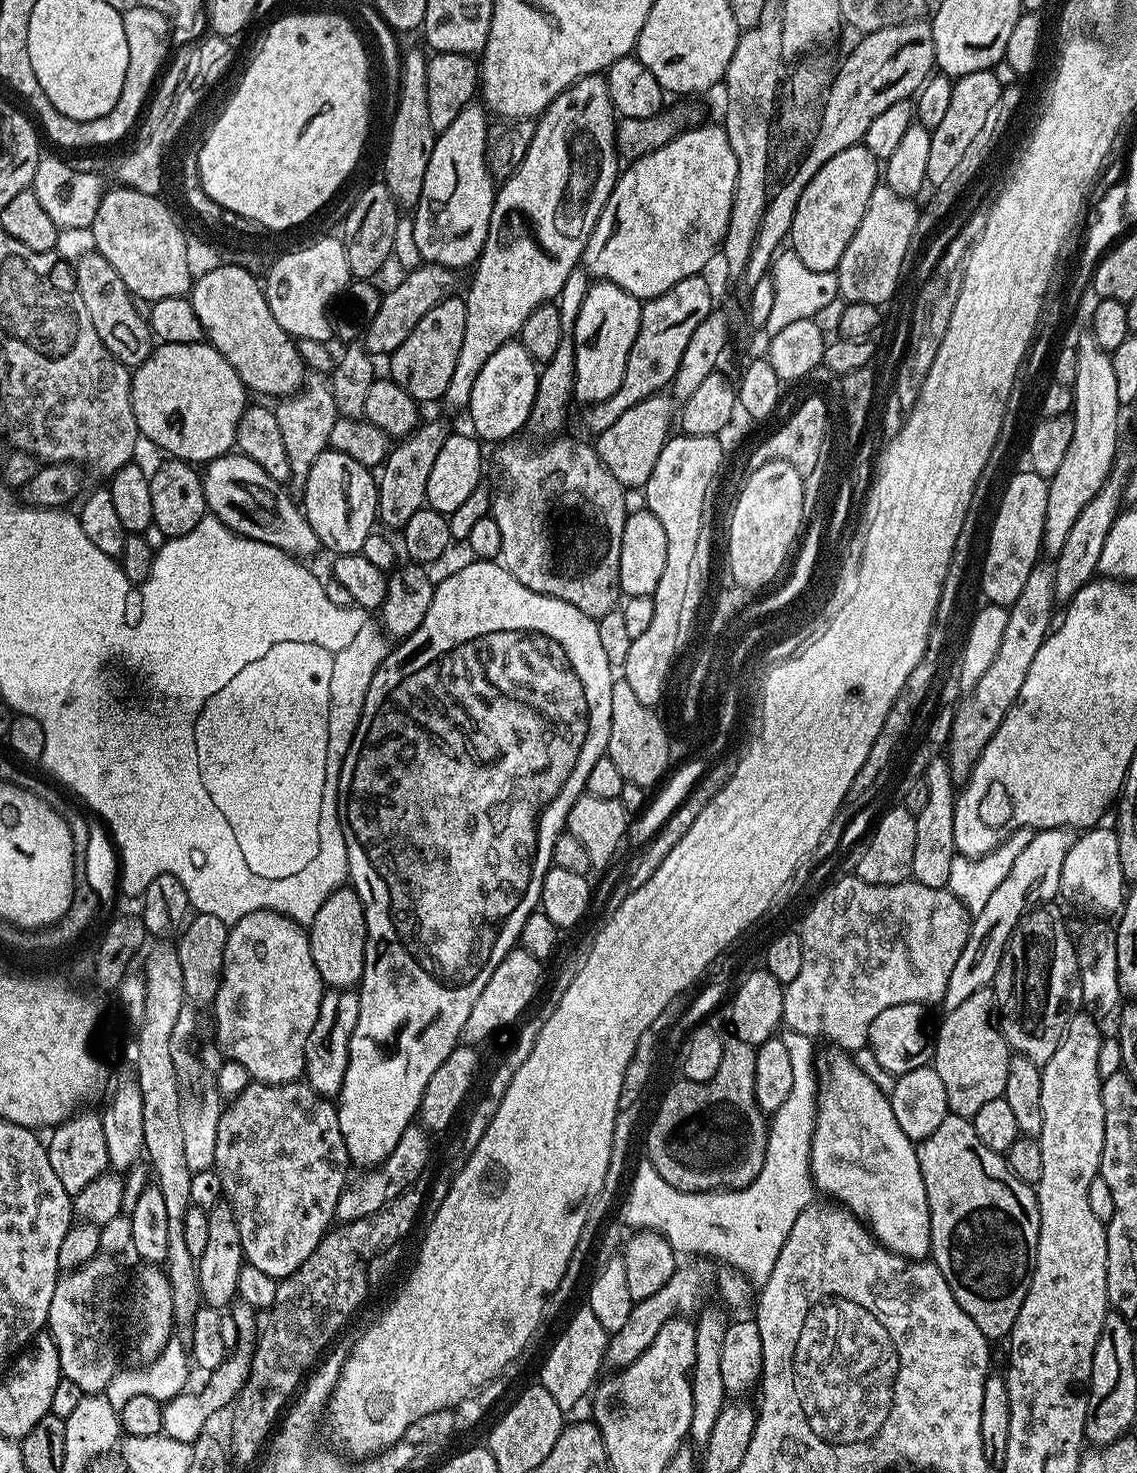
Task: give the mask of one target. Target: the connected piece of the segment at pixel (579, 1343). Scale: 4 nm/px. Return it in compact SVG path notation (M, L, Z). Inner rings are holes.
M580 1306L569 1318L564 1333L553 1342L538 1376L538 1383L550 1390L550 1395L554 1397L554 1402L558 1402L560 1408L571 1410L584 1395L587 1397L593 1391L598 1380L596 1374L600 1368L605 1367L604 1355L608 1349L609 1335L602 1322L598 1322L594 1310L586 1306Z

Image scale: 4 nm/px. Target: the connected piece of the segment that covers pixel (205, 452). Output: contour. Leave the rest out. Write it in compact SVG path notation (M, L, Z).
M207 342L198 344L161 344L132 372L132 409L141 437L149 440L164 454L177 460L187 460L193 466L207 465L209 460L229 455L236 443L238 422L245 408L249 407L249 393L242 378Z

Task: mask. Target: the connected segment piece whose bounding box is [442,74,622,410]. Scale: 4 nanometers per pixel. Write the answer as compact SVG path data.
M603 75L584 76L580 80L575 80L569 88L566 88L558 98L554 98L549 104L548 109L535 121L536 133L530 142L530 150L526 150L526 158L522 158L522 166L513 176L503 181L496 189L496 201L490 214L490 230L486 234L484 248L480 251L480 258L474 265L476 277L472 280L472 285L468 288L466 299L468 301L468 313L466 314L466 338L462 338L462 347L458 353L458 362L454 365L454 378L450 378L450 386L446 386L442 397L443 403L448 403L452 408L467 409L470 402L470 390L474 390L474 378L478 378L478 370L486 366L486 361L490 359L490 354L498 350L501 346L509 343L513 338L519 337L522 330L522 322L530 318L530 314L538 306L555 301L559 297L566 277L569 276L570 270L574 270L581 263L584 247L588 245L588 239L592 236L594 226L610 198L610 194L616 185L616 178L622 168L622 161L616 153L616 122L618 113L616 107L610 100L610 90L608 81Z

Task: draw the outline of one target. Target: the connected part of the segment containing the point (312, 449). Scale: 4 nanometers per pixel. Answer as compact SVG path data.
M308 382L299 392L283 397L277 404L280 405L275 405L274 411L278 418L278 434L282 434L282 443L286 445L286 458L292 471L290 484L293 489L300 490L310 474L310 466L314 466L314 458L329 451L330 429L338 419L336 403L332 397L332 389L327 383Z

